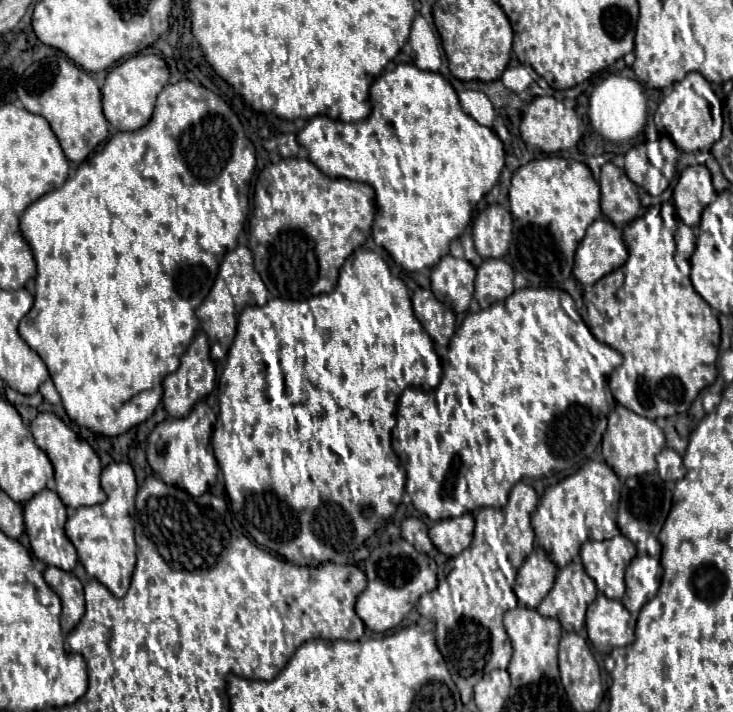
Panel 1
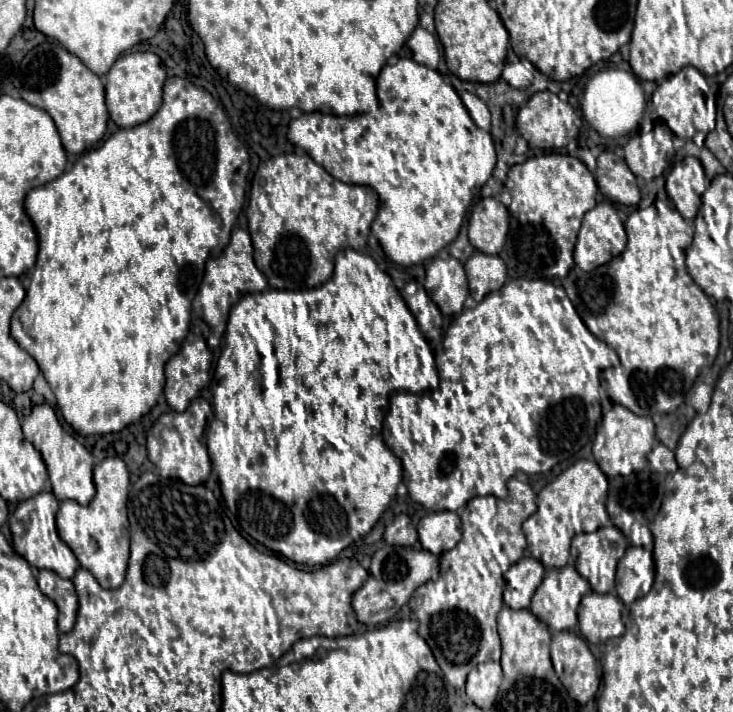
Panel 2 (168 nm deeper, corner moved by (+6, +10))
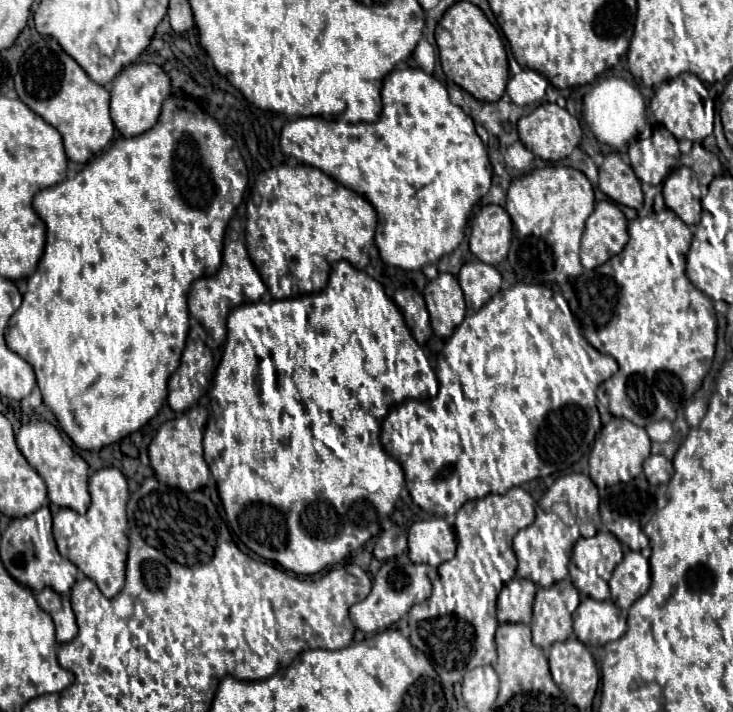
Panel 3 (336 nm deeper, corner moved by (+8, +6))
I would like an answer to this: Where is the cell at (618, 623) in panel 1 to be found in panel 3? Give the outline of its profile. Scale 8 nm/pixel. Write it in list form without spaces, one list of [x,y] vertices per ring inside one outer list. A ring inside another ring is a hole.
[[[583,598],[573,614],[573,630],[583,644],[599,646],[623,636],[627,623],[615,602]]]

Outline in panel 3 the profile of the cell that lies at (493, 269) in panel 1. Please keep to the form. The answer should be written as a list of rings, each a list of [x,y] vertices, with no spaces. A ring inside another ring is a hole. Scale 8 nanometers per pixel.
[[[467,262],[459,276],[457,276],[463,292],[465,292],[465,302],[479,310],[483,304],[491,300],[493,294],[501,290],[501,274],[495,266],[485,264],[485,262]]]

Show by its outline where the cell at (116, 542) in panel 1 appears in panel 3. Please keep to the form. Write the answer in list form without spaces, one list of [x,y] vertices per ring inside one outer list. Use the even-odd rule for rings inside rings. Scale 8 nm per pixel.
[[[101,468],[91,478],[91,506],[87,514],[77,514],[67,508],[59,508],[53,516],[53,536],[63,558],[71,560],[87,578],[91,578],[99,590],[113,598],[125,582],[125,562],[127,562],[127,516],[125,504],[129,498],[127,480],[117,468]]]

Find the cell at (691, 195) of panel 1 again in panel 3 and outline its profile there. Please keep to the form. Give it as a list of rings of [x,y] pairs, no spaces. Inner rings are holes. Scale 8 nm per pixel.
[[[681,166],[669,174],[663,182],[663,198],[667,208],[671,208],[685,224],[693,226],[700,222],[702,194],[696,181],[696,176],[691,175],[691,168]]]

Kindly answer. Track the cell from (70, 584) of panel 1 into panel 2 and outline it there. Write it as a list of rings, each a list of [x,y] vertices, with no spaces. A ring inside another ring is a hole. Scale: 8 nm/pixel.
[[[41,570],[39,572],[39,590],[57,604],[57,608],[59,608],[59,620],[57,620],[59,630],[71,632],[75,626],[77,608],[79,608],[73,582],[57,578],[57,574],[53,574],[51,570]]]

